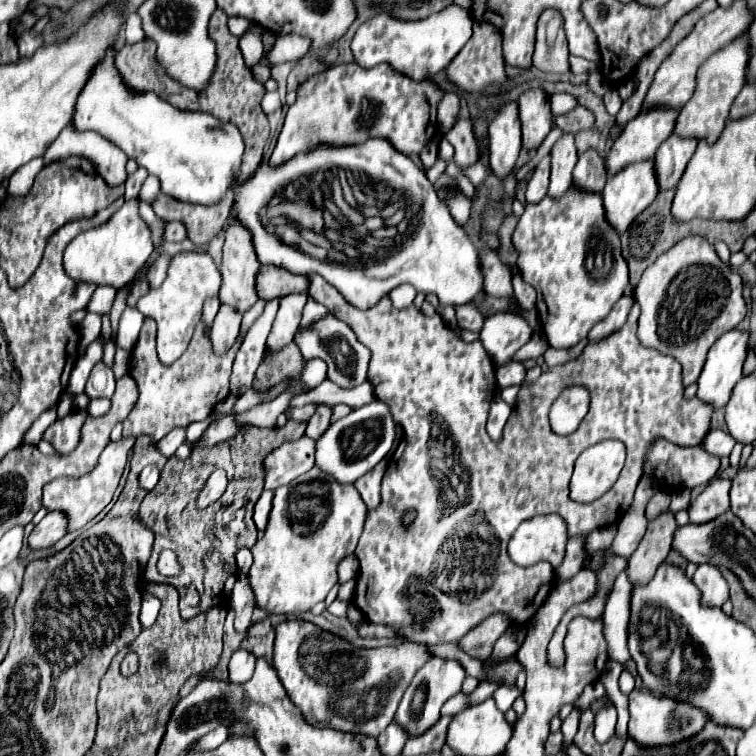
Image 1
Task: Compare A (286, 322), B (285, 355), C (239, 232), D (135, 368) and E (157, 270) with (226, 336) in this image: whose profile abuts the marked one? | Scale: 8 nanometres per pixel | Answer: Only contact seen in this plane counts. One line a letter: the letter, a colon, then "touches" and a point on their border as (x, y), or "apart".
A: apart
B: apart
C: touches (233, 306)
D: touches (213, 348)
E: apart

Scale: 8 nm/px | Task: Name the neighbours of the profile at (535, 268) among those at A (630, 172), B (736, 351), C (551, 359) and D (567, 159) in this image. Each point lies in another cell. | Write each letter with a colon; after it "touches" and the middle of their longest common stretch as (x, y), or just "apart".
A: touches (605, 215)
B: apart
C: touches (568, 347)
D: touches (560, 195)

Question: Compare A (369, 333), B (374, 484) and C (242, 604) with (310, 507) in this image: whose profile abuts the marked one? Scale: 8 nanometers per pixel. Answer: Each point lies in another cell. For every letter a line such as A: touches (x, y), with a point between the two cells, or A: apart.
A: touches (362, 531)
B: touches (361, 496)
C: touches (251, 590)

